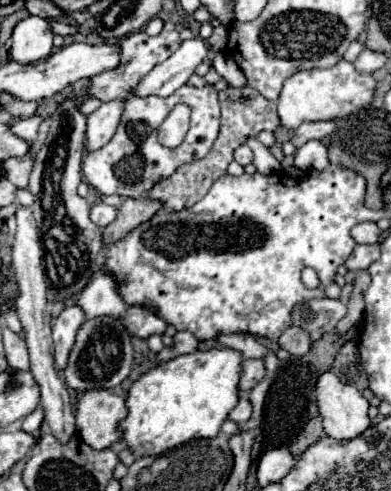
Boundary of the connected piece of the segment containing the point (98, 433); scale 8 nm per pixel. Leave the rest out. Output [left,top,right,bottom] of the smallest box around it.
[76,389,128,449]

